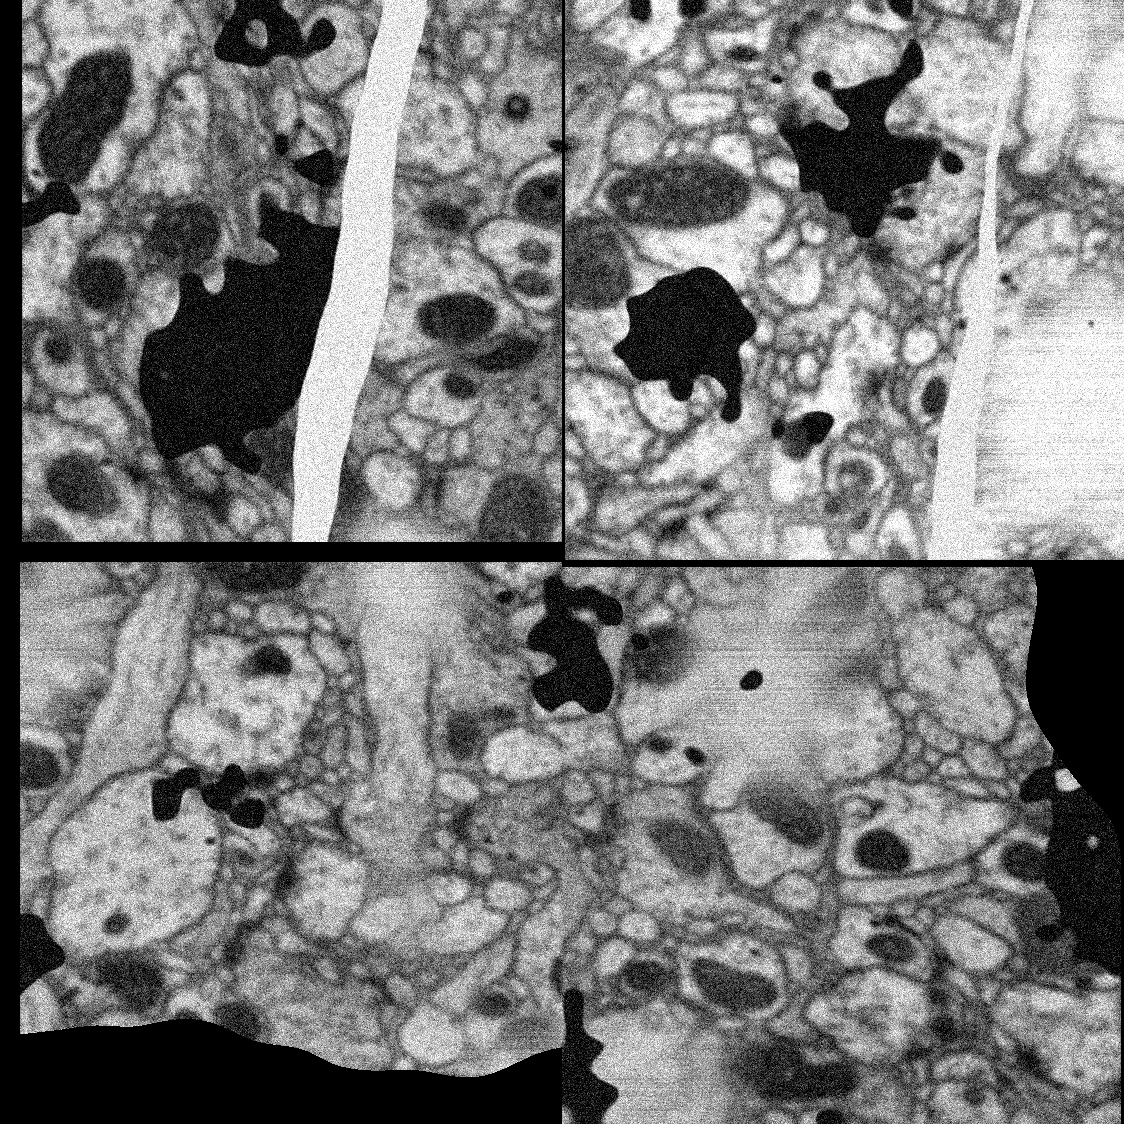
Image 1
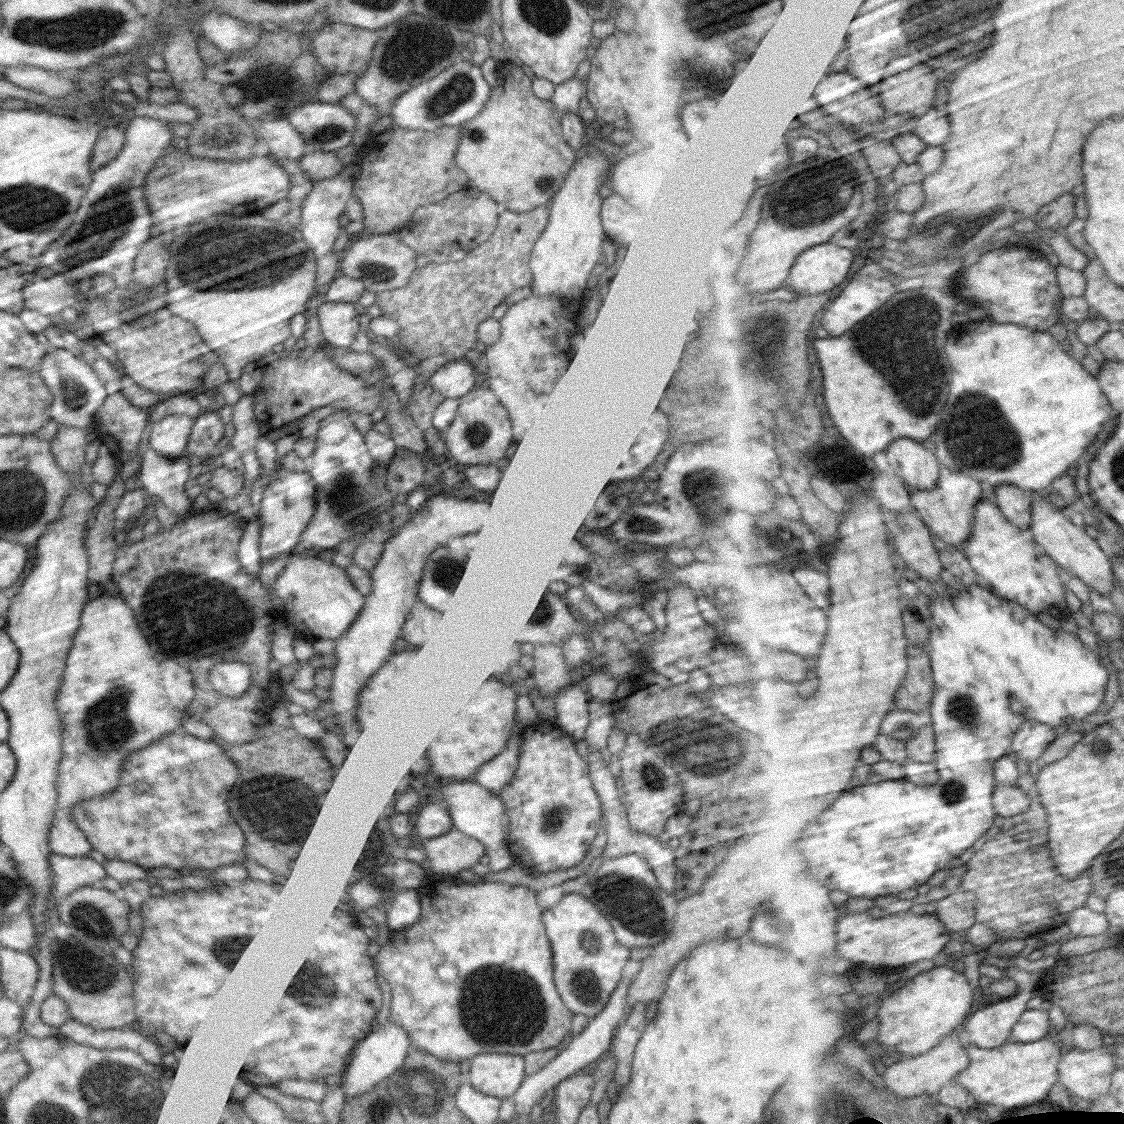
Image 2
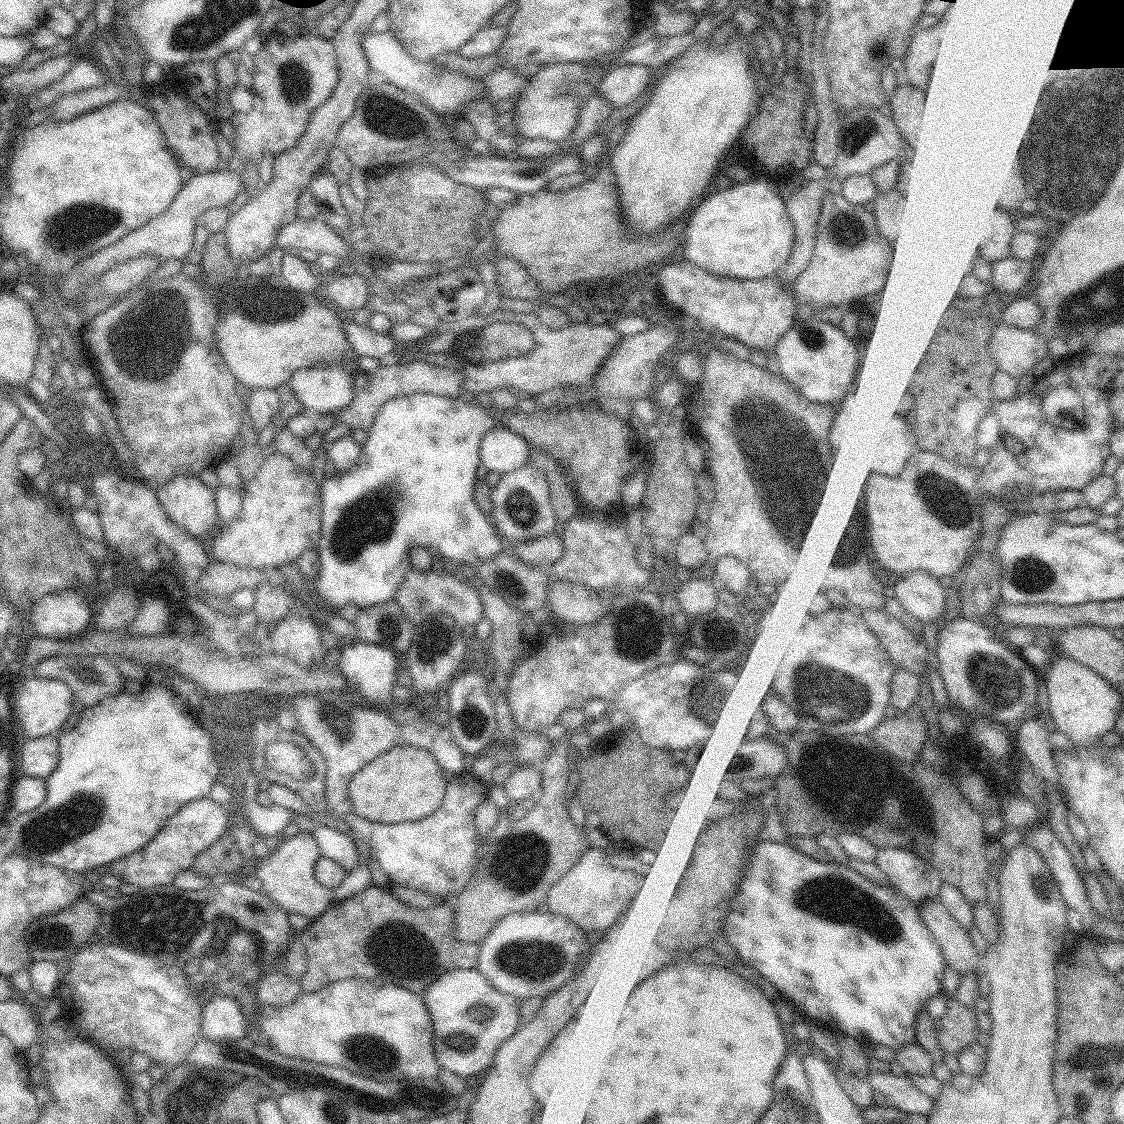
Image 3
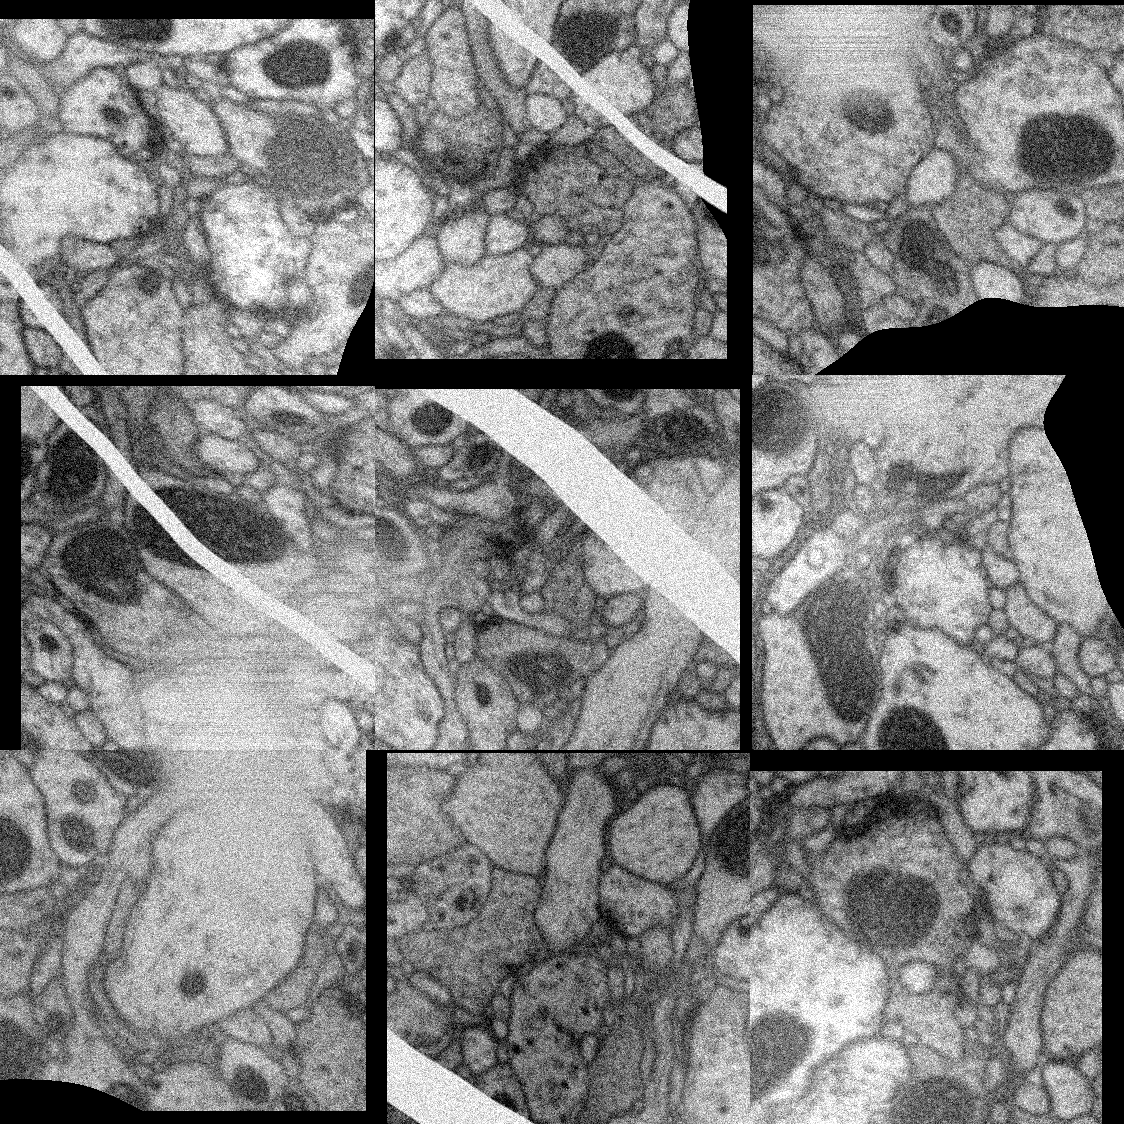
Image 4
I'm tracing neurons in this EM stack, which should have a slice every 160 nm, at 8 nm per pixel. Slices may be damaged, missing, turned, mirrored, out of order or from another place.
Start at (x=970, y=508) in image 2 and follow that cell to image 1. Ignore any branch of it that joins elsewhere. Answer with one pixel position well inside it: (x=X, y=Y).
(x=863, y=892)

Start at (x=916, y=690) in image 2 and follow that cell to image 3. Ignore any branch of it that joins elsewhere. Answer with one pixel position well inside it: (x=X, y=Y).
(x=902, y=738)

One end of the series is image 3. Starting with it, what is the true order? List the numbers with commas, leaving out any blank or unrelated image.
3, 1, 4, 2

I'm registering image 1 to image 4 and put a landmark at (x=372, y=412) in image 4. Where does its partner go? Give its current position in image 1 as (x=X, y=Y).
(x=799, y=34)

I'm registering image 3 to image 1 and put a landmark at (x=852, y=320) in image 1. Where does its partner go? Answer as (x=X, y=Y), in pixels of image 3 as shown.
(x=399, y=415)

